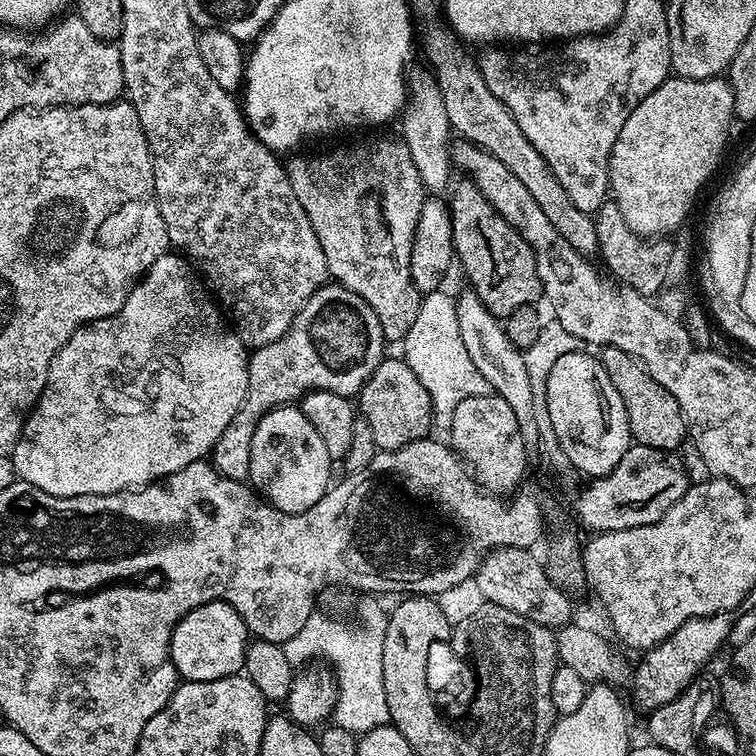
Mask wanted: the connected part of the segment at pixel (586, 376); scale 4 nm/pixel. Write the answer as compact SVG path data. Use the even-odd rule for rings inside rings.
M580 350L584 352L564 352L552 365L548 368L548 377L544 380L544 392L542 388L542 400L548 403L548 420L552 423L551 435L562 446L562 450L566 454L566 458L570 458L573 469L577 473L585 472L588 478L599 478L610 474L610 470L614 470L614 466L618 466L618 462L622 462L622 454L626 454L626 450L632 447L634 441L632 439L632 431L630 430L630 422L626 418L626 406L622 406L622 398L618 398L618 390L614 390L614 382L610 382L610 374L606 374L606 370L600 364L599 359L595 355L591 356L591 351Z

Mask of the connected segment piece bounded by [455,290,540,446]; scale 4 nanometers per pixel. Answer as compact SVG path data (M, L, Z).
M465 290L461 296L455 297L458 310L458 328L462 334L462 342L466 346L466 352L470 354L470 360L474 366L478 366L478 372L482 374L492 387L495 395L506 398L510 410L514 410L514 419L518 422L518 430L522 430L522 438L525 444L535 446L540 440L540 420L536 417L536 400L538 404L538 392L532 389L532 376L528 373L528 364L524 361L525 353L510 342L503 323L490 314L490 310L478 298L478 294L471 290Z

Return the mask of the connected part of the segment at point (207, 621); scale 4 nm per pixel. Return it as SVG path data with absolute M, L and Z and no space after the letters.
M211 600L190 610L174 626L170 654L177 677L187 682L210 682L237 675L244 667L244 655L250 643L248 621L243 620L226 602Z

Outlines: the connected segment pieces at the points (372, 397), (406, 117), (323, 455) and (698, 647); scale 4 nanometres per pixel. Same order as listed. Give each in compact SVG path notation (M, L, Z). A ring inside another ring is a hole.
M403 358L381 360L374 374L360 387L358 412L370 426L370 434L381 452L398 450L410 442L425 439L434 428L430 394L426 394L426 386L418 382L418 374L410 370Z
M425 70L417 74L416 88L414 84L410 92L410 103L402 116L403 120L402 139L408 145L410 158L414 158L414 166L418 169L425 189L429 193L440 194L438 192L444 187L447 189L453 179L454 165L450 153L450 139L448 140L450 129L446 118L446 102L442 102L442 90L436 84L435 75L431 71Z
M299 406L271 408L258 422L250 442L251 487L283 512L305 512L317 504L333 483L334 457L326 450L322 434L314 430L310 418Z
M719 612L683 623L668 639L647 649L640 664L633 669L630 678L632 698L644 714L651 713L658 706L673 701L692 680L705 669L704 664L728 641L732 633L735 615Z

